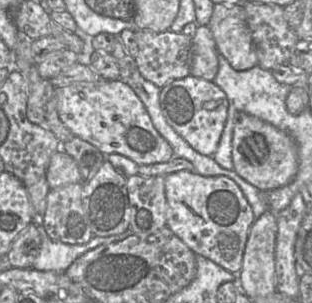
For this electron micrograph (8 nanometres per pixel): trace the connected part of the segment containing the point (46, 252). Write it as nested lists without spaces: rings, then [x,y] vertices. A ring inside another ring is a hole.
[[[42,226],[38,228],[41,234],[41,245],[39,254],[33,262],[32,269],[39,271],[65,272],[82,254],[99,245],[124,240],[133,234],[129,228],[126,232],[118,235],[108,237],[93,236],[92,239],[85,244],[67,244],[50,239]]]

